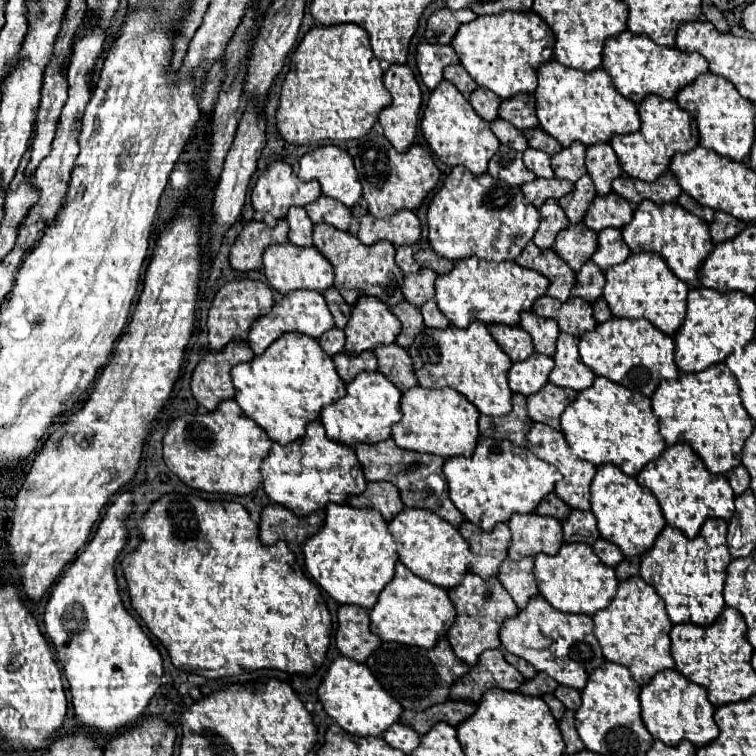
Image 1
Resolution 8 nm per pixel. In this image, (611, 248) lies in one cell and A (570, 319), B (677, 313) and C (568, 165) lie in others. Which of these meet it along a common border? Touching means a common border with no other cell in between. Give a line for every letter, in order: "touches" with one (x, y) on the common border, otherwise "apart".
A: apart
B: touches (618, 263)
C: apart

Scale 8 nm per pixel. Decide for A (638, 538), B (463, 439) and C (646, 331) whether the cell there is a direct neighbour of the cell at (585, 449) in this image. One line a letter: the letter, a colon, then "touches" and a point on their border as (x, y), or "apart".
A: touches (617, 467)
B: apart
C: touches (623, 385)

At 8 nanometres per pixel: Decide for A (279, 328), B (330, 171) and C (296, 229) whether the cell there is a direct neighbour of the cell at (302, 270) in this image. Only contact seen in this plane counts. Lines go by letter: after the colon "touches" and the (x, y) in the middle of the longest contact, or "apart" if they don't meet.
A: touches (305, 290)
B: apart
C: touches (299, 246)

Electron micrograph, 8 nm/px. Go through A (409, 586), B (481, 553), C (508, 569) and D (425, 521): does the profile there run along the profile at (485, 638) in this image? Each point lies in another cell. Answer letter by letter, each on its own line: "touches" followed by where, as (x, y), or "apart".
A: touches (455, 610)
B: touches (480, 576)
C: touches (508, 593)
D: touches (459, 583)

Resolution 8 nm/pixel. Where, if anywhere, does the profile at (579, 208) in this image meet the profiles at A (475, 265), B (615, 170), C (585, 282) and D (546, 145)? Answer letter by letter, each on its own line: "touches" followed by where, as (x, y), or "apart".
A: apart
B: touches (592, 183)
C: apart
D: apart

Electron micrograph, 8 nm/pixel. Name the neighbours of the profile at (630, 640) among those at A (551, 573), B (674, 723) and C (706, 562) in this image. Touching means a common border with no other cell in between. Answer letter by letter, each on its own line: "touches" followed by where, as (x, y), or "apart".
A: touches (610, 602)
B: touches (656, 674)
C: touches (659, 596)

